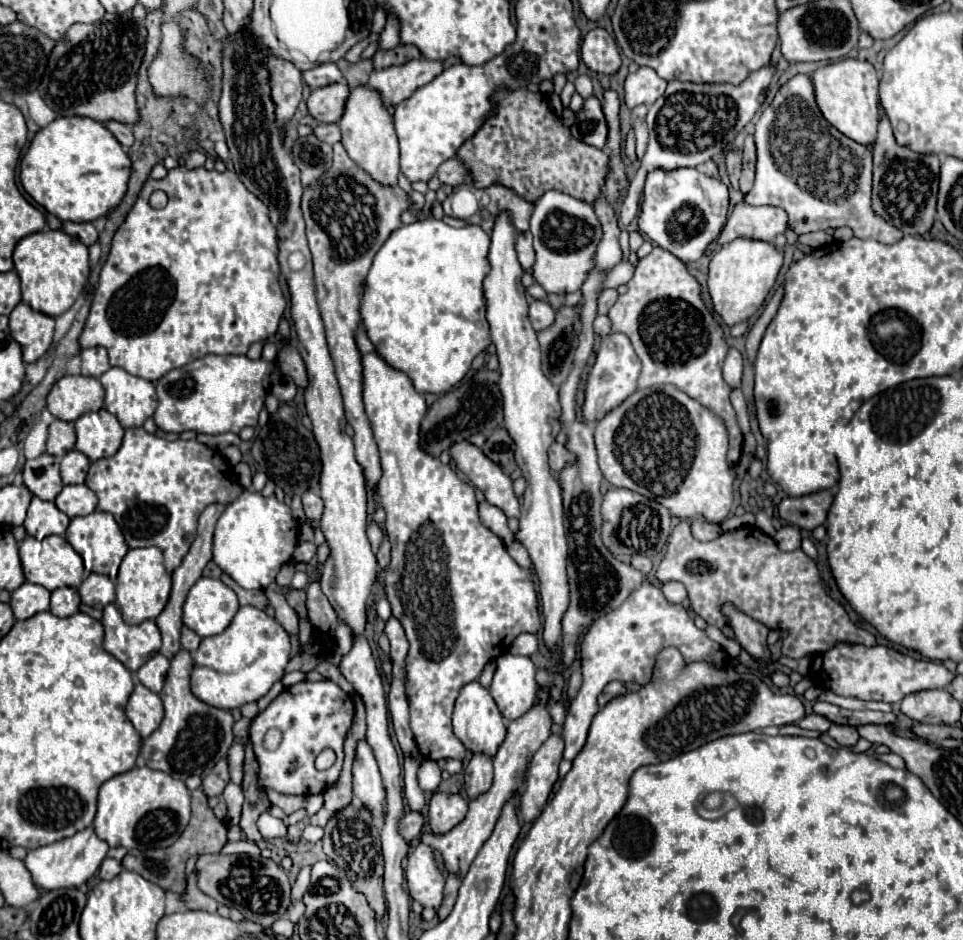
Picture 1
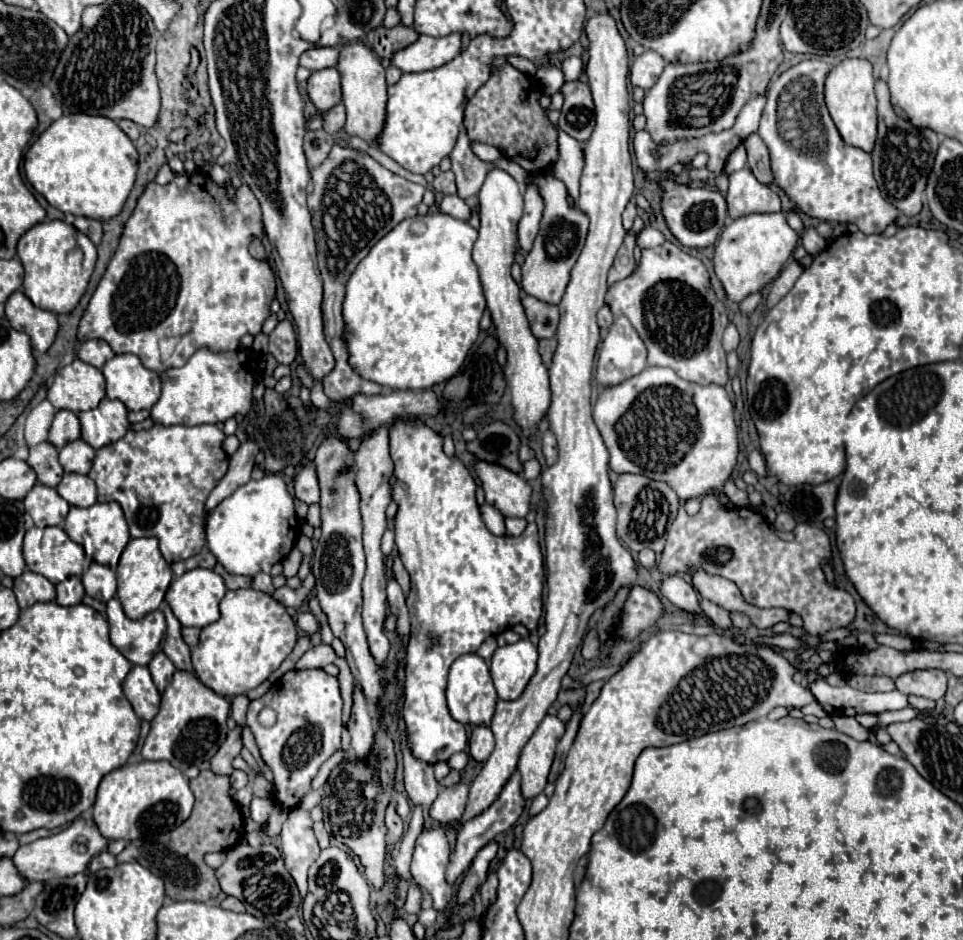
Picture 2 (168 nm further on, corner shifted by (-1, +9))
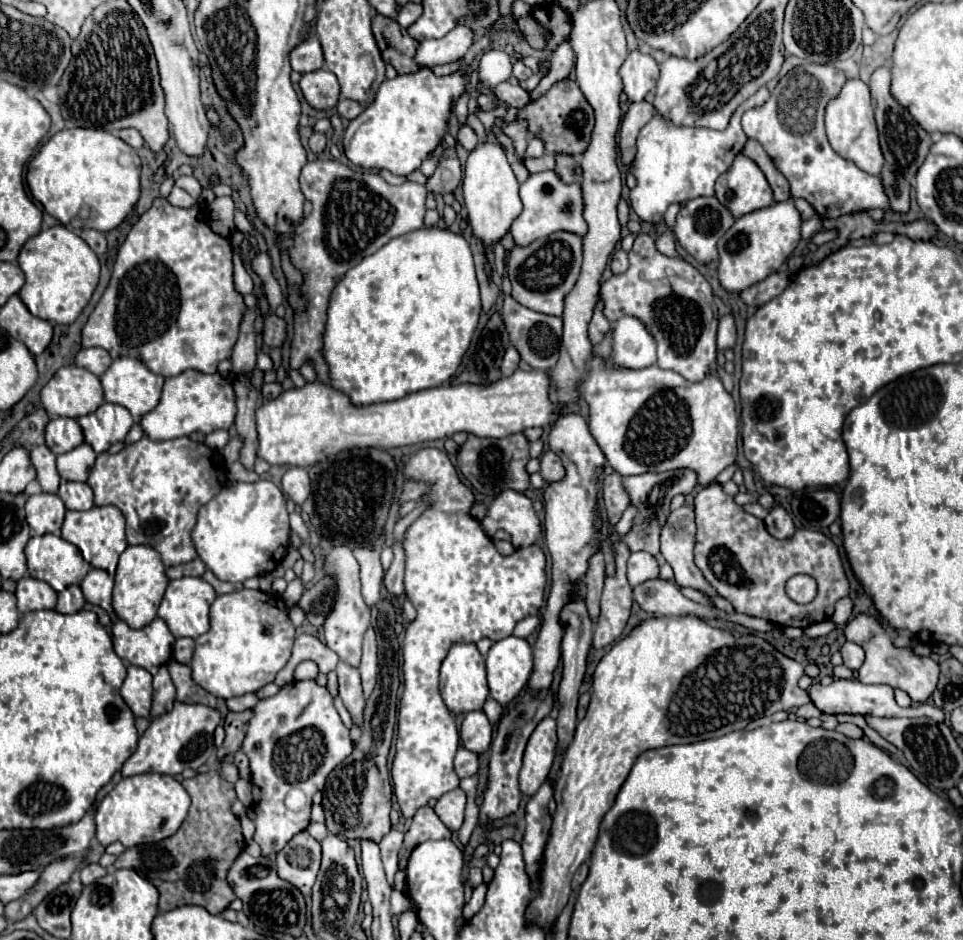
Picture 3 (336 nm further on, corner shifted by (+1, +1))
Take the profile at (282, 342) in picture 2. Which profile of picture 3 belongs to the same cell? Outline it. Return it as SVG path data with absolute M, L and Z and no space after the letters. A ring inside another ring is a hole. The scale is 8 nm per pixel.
M267 311L263 315L263 343L269 347L281 347L285 341L285 321L275 313Z

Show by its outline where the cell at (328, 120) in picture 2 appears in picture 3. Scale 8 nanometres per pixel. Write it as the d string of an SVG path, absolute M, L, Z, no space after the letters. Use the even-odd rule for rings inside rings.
M339 99L337 111L339 111L339 115L343 119L355 119L363 111L363 105L361 103L355 103L353 99Z

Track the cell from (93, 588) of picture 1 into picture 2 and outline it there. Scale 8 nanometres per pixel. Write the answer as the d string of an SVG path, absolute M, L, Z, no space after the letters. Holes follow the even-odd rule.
M91 563L91 567L83 573L83 585L85 585L85 593L97 601L107 603L117 589L115 583L115 573L99 563Z

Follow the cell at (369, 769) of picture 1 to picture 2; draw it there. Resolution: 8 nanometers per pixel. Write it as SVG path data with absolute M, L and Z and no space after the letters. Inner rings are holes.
M355 685L355 693L353 693L353 713L351 713L351 721L347 725L349 733L351 733L351 747L357 759L367 761L369 759L369 751L373 751L373 715L369 709L369 703L365 699L365 695L361 693L361 689Z

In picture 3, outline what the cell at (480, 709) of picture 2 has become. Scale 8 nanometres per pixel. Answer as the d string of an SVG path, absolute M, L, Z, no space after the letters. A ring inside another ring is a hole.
M453 643L447 651L447 657L441 663L441 697L451 713L467 713L481 709L487 695L487 677L485 677L485 657L479 653L475 643Z

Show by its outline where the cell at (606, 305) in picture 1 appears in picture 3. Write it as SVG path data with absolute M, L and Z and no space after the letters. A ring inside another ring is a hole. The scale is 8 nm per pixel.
M619 247L613 251L613 257L611 257L611 271L613 273L625 273L629 267L629 261L627 261L627 253Z

